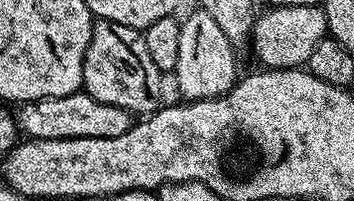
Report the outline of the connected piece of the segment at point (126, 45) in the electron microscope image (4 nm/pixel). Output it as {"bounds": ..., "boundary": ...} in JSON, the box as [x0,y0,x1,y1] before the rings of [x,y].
{"bounds":[82,20,162,114],"boundary":[[[96,20],[92,25],[90,46],[86,46],[82,78],[83,91],[98,102],[124,108],[133,114],[151,114],[161,107],[162,74],[150,59],[143,31],[139,28],[121,26],[119,22],[109,20]]]}

